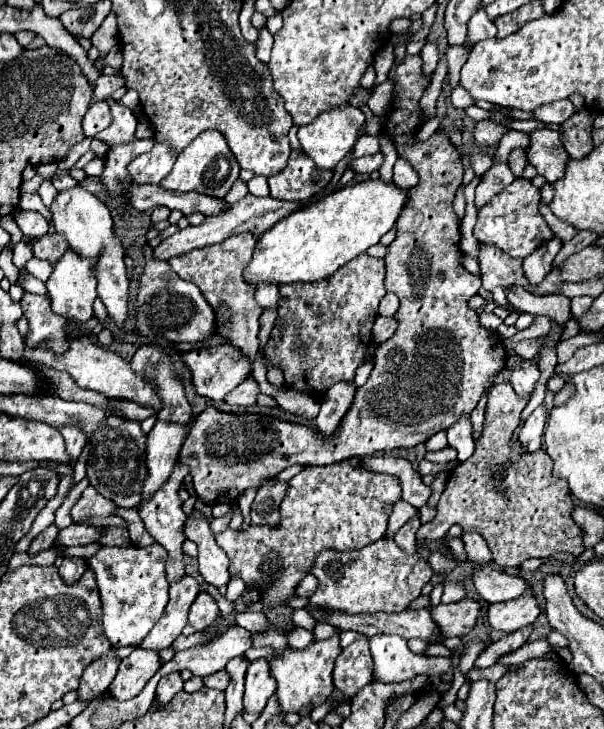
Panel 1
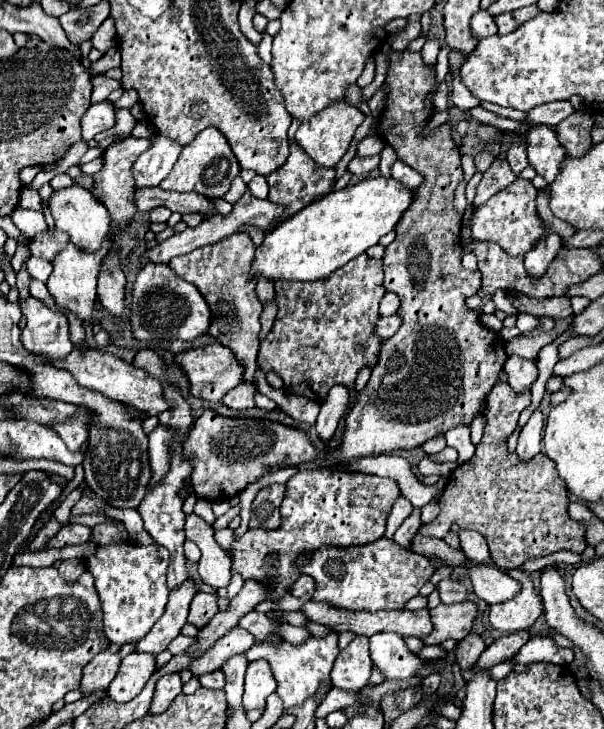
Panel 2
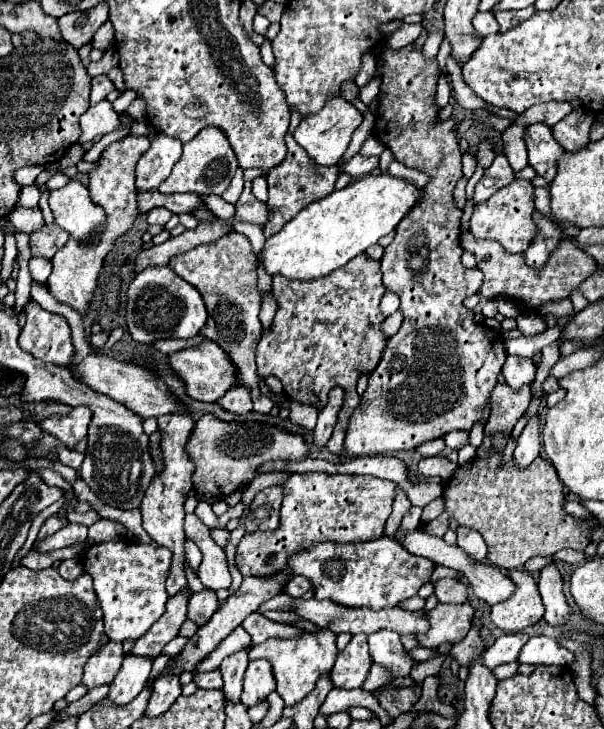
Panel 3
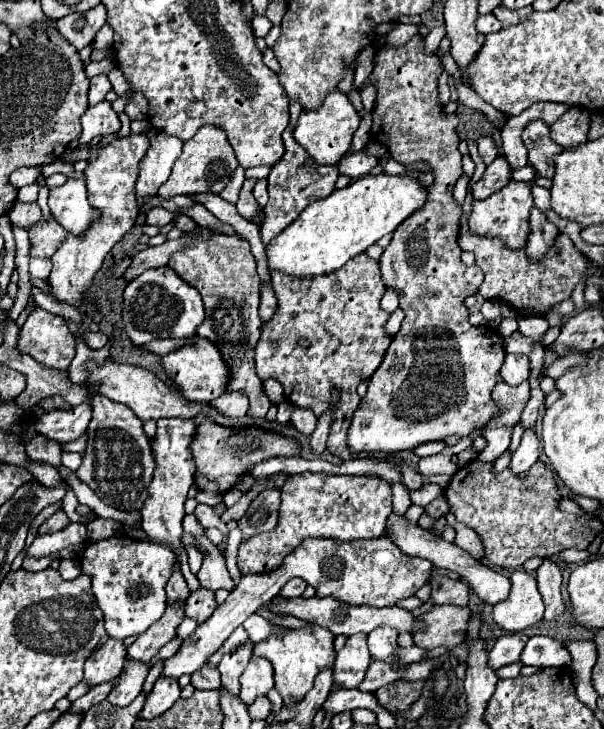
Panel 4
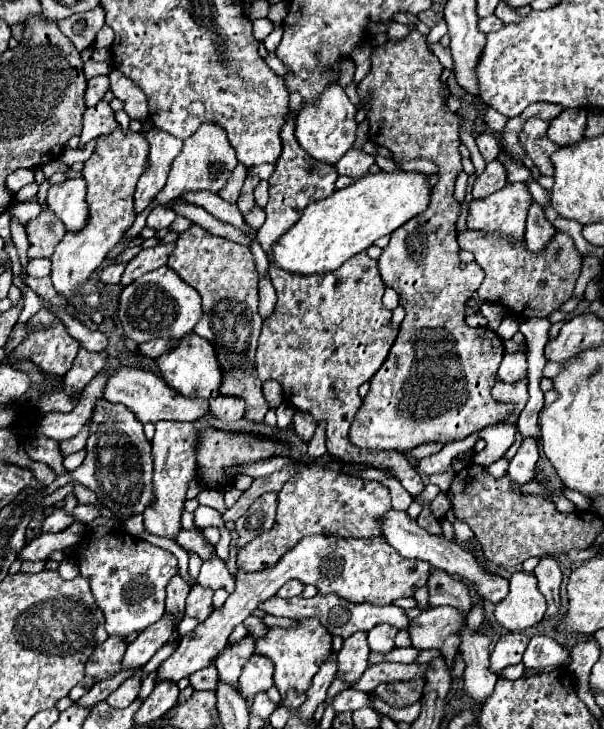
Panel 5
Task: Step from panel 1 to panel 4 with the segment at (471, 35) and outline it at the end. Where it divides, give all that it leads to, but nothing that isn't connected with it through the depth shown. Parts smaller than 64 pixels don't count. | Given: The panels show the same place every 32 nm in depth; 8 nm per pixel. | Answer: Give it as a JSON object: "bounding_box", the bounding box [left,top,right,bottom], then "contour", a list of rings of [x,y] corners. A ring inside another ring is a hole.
{"bounding_box":[476,14,502,34],"contour":[[[486,14],[486,16],[478,16],[478,20],[476,20],[476,28],[478,28],[482,34],[490,34],[490,32],[500,30],[502,24],[496,20],[494,14]]]}

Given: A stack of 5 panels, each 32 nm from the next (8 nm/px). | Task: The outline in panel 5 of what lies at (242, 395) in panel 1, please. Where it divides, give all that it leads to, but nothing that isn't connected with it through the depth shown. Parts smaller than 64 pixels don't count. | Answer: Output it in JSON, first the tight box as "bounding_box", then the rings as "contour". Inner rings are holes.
{"bounding_box":[210,396,244,422],"contour":[[[218,396],[210,400],[210,414],[226,422],[240,420],[244,416],[244,402],[234,396]]]}

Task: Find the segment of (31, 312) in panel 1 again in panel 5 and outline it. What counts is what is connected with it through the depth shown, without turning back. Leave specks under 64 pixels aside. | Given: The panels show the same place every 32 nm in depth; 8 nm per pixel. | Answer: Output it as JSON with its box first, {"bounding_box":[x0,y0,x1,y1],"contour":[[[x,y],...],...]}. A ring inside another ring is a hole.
{"bounding_box":[14,310,80,374],"contour":[[[40,310],[34,318],[30,318],[30,326],[38,330],[14,348],[16,360],[32,360],[32,364],[42,368],[40,372],[46,374],[66,374],[72,368],[80,344],[48,310]]]}

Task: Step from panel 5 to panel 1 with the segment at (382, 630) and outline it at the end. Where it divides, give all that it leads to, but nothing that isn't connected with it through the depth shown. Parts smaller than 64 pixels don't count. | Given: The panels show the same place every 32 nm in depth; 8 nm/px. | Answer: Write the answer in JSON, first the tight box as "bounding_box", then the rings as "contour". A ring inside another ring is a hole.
{"bounding_box":[370,634,452,682],"contour":[[[396,634],[372,636],[370,654],[378,682],[404,682],[418,674],[442,676],[452,666],[450,658],[428,658],[410,652],[406,640]]]}

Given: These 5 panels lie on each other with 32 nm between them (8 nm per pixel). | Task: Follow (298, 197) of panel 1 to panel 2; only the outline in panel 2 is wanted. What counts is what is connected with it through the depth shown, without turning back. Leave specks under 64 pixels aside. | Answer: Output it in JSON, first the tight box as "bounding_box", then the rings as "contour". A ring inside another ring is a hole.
{"bounding_box":[266,140,336,232],"contour":[[[290,140],[290,156],[284,162],[284,168],[278,168],[276,172],[272,172],[266,178],[268,186],[270,186],[268,200],[272,200],[274,204],[284,204],[284,208],[288,208],[288,212],[284,212],[284,216],[280,216],[280,220],[276,220],[276,224],[272,228],[268,228],[268,232],[272,232],[280,222],[294,216],[300,208],[308,206],[310,202],[318,200],[322,196],[326,196],[328,192],[332,192],[334,190],[334,178],[336,178],[334,168],[320,168],[296,142]]]}

